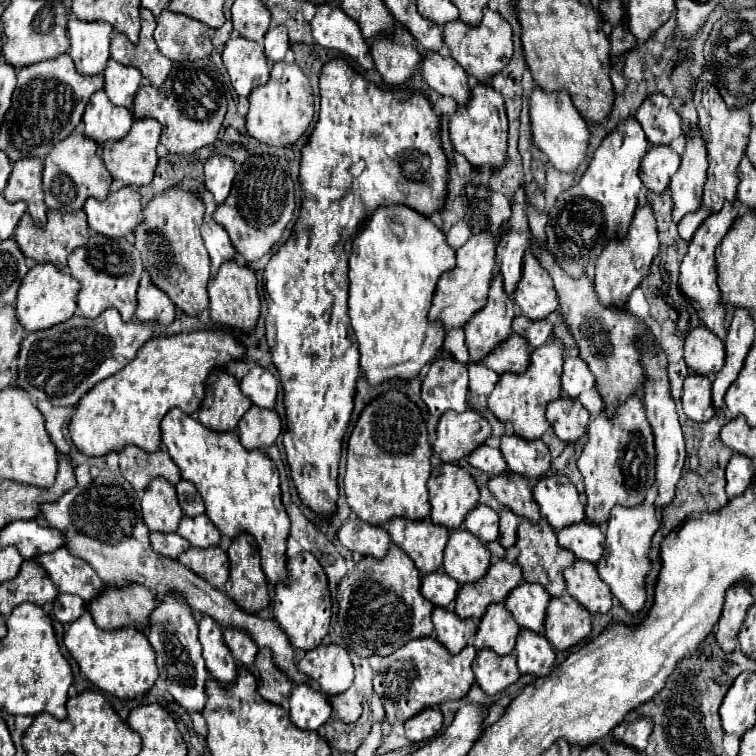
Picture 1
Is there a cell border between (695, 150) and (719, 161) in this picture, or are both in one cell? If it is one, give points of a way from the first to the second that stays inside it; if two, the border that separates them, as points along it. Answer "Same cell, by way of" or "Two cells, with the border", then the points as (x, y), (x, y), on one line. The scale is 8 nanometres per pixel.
Two cells, with the border (698, 130), (700, 131), (702, 138), (704, 139), (707, 150), (707, 157), (709, 160), (707, 182), (704, 186), (702, 207)

